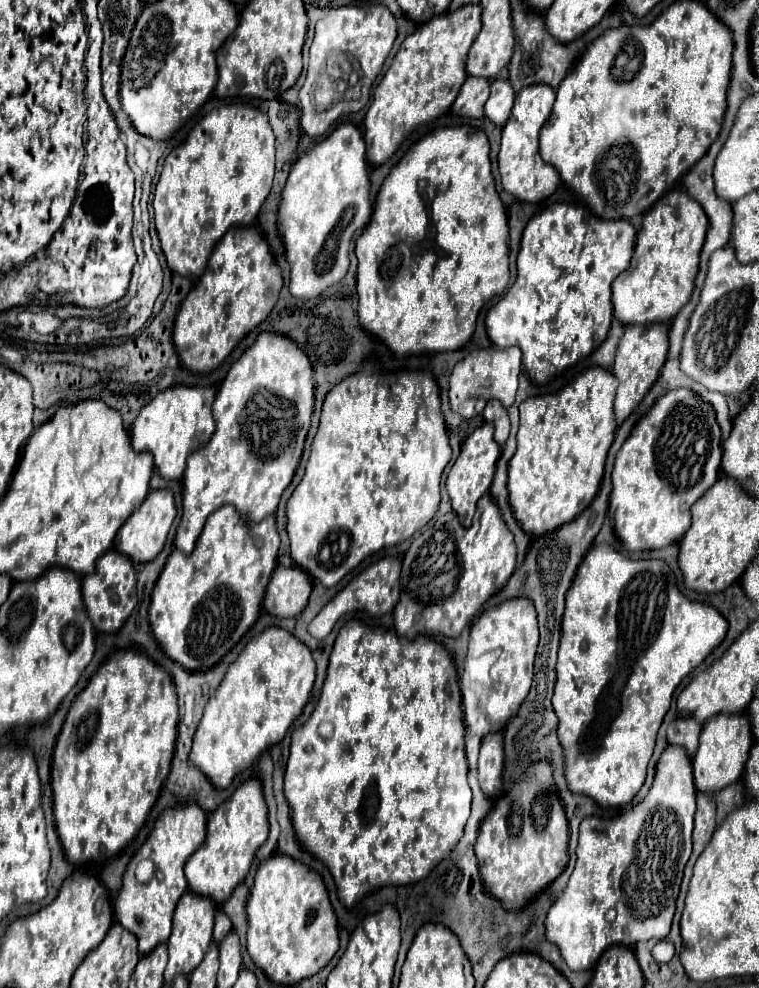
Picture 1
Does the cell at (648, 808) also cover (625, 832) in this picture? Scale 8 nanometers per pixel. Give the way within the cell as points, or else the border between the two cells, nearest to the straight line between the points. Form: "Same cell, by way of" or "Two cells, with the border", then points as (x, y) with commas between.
Same cell, by way of (637, 821)

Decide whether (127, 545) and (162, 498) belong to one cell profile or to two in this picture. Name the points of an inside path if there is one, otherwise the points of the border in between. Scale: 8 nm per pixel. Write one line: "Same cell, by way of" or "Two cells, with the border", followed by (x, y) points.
Same cell, by way of (152, 528)

